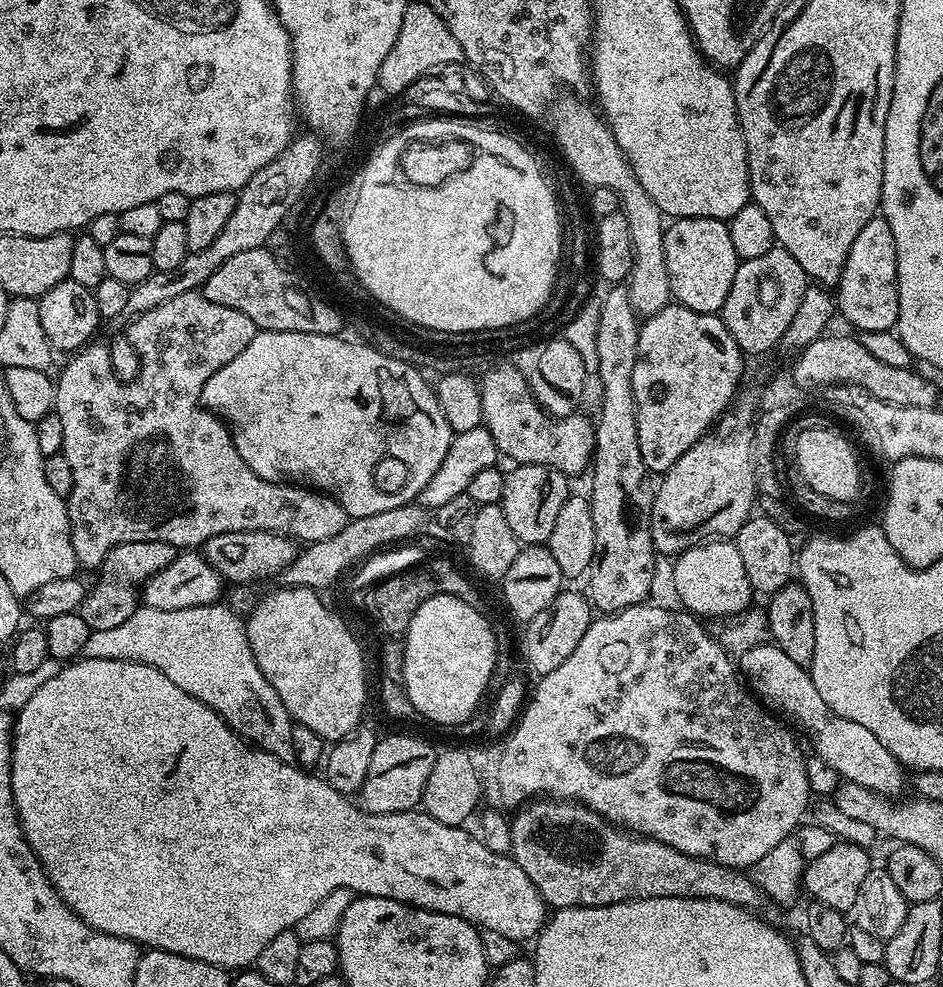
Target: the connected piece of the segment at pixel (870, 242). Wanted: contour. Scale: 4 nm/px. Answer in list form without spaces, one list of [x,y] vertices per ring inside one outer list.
[[[883,215],[870,218],[870,222],[862,226],[858,238],[854,238],[834,299],[836,312],[844,315],[845,322],[853,324],[857,333],[891,333],[895,329],[898,318],[898,254],[890,222],[886,222]]]

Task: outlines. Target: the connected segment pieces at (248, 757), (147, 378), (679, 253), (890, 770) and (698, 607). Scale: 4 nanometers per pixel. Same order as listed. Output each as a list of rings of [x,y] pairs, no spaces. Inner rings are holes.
[[[77,659],[75,662],[64,666],[61,673],[56,678],[51,679],[50,682],[47,682],[46,686],[42,686],[38,690],[38,694],[34,695],[34,698],[31,698],[30,702],[22,706],[14,716],[14,731],[12,733],[12,797],[16,803],[16,815],[20,817],[20,825],[24,831],[24,837],[28,840],[28,844],[34,850],[36,857],[39,858],[40,865],[48,873],[48,879],[56,887],[56,893],[87,924],[94,926],[100,932],[105,932],[111,936],[121,936],[127,940],[132,940],[138,946],[147,946],[152,950],[173,952],[179,956],[188,956],[191,960],[201,960],[207,964],[216,964],[225,970],[233,970],[232,968],[236,968],[235,970],[244,970],[249,966],[255,965],[258,954],[262,954],[262,950],[266,950],[267,944],[273,938],[278,938],[278,934],[295,929],[296,924],[302,922],[302,918],[306,918],[306,914],[313,912],[318,906],[318,902],[322,902],[322,898],[326,898],[326,894],[334,894],[334,890],[338,890],[339,888],[348,888],[352,893],[361,896],[381,896],[382,898],[397,900],[403,904],[411,904],[413,908],[425,908],[428,912],[441,912],[447,916],[460,916],[463,920],[468,920],[481,930],[488,929],[517,942],[524,942],[524,940],[528,939],[528,941],[531,941],[533,938],[539,936],[550,915],[550,909],[545,904],[542,894],[538,894],[534,882],[530,882],[530,878],[526,878],[526,870],[522,870],[522,866],[518,866],[518,862],[512,859],[511,855],[503,856],[502,854],[494,854],[494,850],[490,850],[485,846],[479,835],[472,833],[471,836],[467,832],[469,830],[467,827],[457,826],[451,828],[442,822],[438,822],[438,818],[430,818],[430,814],[423,810],[391,812],[390,814],[365,812],[359,803],[353,802],[349,797],[343,796],[338,790],[334,790],[334,786],[330,786],[327,780],[321,778],[319,775],[316,775],[317,777],[312,775],[316,774],[297,766],[295,763],[287,764],[286,762],[282,762],[274,754],[264,752],[261,748],[257,748],[249,744],[247,740],[243,740],[217,712],[210,710],[210,706],[198,702],[198,698],[186,694],[186,690],[174,686],[174,682],[170,682],[170,678],[166,678],[166,674],[162,674],[162,670],[154,670],[154,666],[146,666],[138,662],[130,662],[129,660]]]
[[[197,290],[178,294],[178,298],[173,298],[171,302],[166,302],[163,306],[154,306],[154,310],[146,310],[146,314],[131,321],[127,328],[128,340],[132,343],[133,350],[140,355],[140,373],[137,374],[136,380],[123,384],[116,377],[115,370],[112,369],[111,350],[104,344],[92,342],[67,359],[69,362],[61,370],[60,380],[58,376],[55,381],[54,415],[62,418],[62,446],[64,447],[62,454],[66,458],[66,462],[70,462],[70,470],[74,470],[74,486],[66,498],[66,503],[72,527],[76,562],[81,569],[99,569],[110,554],[110,550],[114,550],[114,546],[122,546],[126,542],[166,542],[173,544],[178,550],[196,550],[218,534],[238,530],[281,532],[284,536],[289,536],[290,539],[303,542],[305,545],[329,540],[334,538],[334,534],[342,534],[342,530],[348,525],[350,518],[346,514],[346,510],[342,510],[338,501],[307,486],[258,478],[258,474],[254,474],[254,470],[250,470],[250,466],[246,466],[246,462],[242,462],[242,454],[238,454],[227,424],[201,405],[202,386],[206,386],[210,377],[218,370],[222,370],[222,366],[226,366],[226,362],[238,358],[238,354],[242,354],[242,350],[246,350],[246,346],[250,346],[250,342],[256,337],[258,331],[256,324],[250,322],[250,318],[246,318],[246,314],[242,314],[242,310],[230,310],[230,306],[218,306],[218,302],[210,302],[210,298],[206,298],[203,291]]]
[[[693,216],[673,219],[664,233],[664,249],[672,300],[690,310],[719,313],[726,302],[726,294],[730,294],[730,286],[734,286],[738,263],[727,223]]]
[[[771,642],[740,654],[738,668],[747,687],[755,693],[760,703],[769,712],[783,717],[793,729],[801,728],[812,743],[811,751],[821,756],[840,775],[841,781],[849,780],[885,798],[901,795],[899,792],[904,788],[906,775],[904,765],[894,758],[894,754],[890,754],[890,750],[886,750],[884,741],[878,739],[874,730],[862,726],[860,720],[842,718],[830,710],[826,702],[822,702],[822,694],[818,694],[807,667],[795,663],[785,651]]]
[[[709,540],[695,544],[675,557],[672,568],[672,588],[681,600],[683,607],[697,618],[727,618],[739,616],[750,608],[754,593],[750,578],[746,578],[746,569],[742,567],[742,558],[735,543],[728,540]]]

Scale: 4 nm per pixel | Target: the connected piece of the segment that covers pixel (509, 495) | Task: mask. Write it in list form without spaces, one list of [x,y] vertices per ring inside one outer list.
[[[516,464],[513,469],[504,477],[504,493],[499,503],[506,514],[506,522],[510,522],[510,530],[514,530],[521,545],[547,545],[550,533],[554,530],[554,521],[562,511],[562,502],[566,502],[570,495],[569,477],[558,470],[537,464]]]

